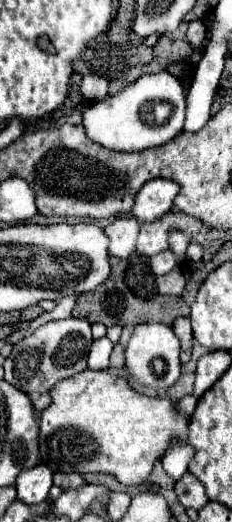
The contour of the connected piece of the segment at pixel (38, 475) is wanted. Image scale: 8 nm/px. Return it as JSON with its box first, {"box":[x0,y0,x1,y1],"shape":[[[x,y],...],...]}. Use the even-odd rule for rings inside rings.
{"box":[16,463,52,505],"shape":[[[42,463],[32,469],[26,469],[16,477],[18,499],[30,505],[46,501],[50,487],[52,487],[52,471],[48,469],[48,465]]]}

